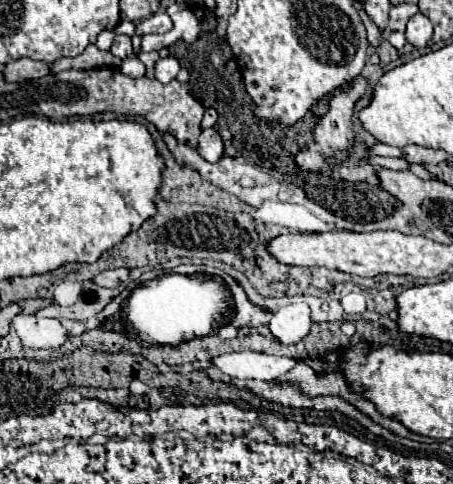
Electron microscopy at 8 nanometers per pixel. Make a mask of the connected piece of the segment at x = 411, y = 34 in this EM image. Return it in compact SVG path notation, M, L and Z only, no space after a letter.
M416 13L408 21L404 35L406 35L408 43L412 43L418 49L424 49L426 43L432 39L432 23L430 23L430 19L426 15L422 15L422 13Z

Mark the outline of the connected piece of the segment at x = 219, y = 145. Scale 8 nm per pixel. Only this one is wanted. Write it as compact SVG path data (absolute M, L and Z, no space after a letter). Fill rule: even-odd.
M204 129L202 135L200 135L198 153L200 153L208 163L216 163L216 161L224 155L222 137L220 137L214 129Z

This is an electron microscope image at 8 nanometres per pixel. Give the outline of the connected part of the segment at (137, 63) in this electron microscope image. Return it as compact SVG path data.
M134 55L134 57L126 57L126 59L122 61L122 65L118 67L118 70L126 73L126 75L130 75L130 77L142 77L142 75L146 73L144 63L142 63L136 55Z

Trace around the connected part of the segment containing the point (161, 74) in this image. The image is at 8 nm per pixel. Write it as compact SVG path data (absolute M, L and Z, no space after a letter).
M174 57L158 59L158 63L156 63L156 79L160 83L170 83L172 79L176 79L178 71L180 71L180 63Z

